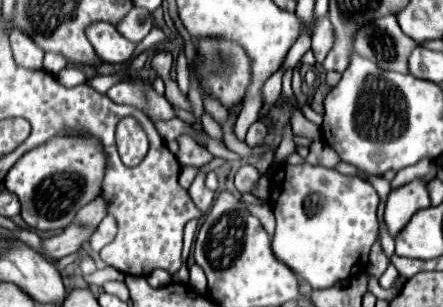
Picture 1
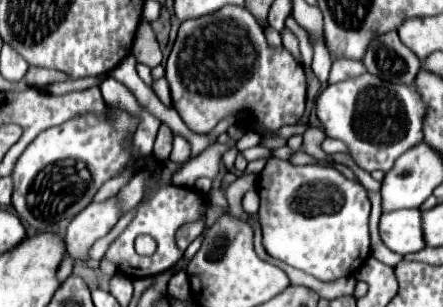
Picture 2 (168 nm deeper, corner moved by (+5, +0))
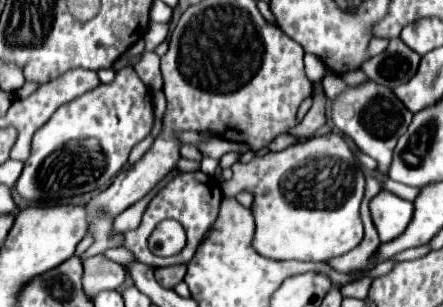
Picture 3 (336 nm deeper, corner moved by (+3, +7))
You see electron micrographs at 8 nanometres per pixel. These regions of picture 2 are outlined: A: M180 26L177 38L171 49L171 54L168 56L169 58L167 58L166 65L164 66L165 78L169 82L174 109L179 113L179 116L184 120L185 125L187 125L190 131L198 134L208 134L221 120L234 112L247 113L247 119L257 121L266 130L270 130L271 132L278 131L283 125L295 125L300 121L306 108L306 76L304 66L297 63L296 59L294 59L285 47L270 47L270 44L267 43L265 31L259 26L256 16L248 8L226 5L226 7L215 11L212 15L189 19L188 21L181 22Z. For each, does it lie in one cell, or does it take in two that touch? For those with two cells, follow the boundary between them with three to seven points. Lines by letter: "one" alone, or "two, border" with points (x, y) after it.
A: one

